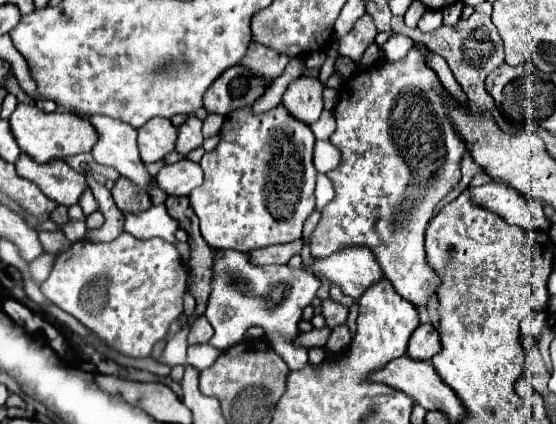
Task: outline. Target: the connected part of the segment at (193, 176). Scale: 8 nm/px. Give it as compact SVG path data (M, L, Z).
M181 159L179 163L173 165L165 165L159 173L157 173L157 183L159 187L167 193L167 195L175 195L175 197L185 197L189 195L195 187L199 187L203 183L203 171L199 167L199 163L193 163L189 159Z

